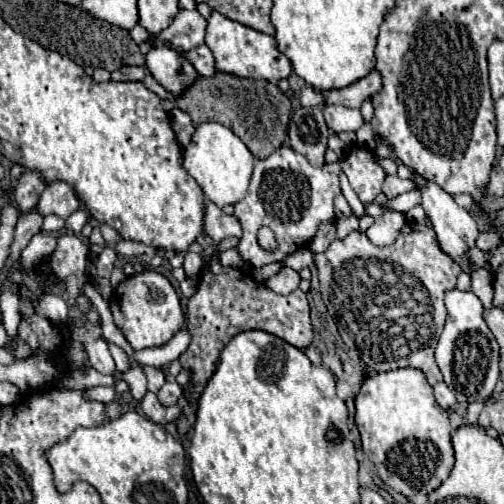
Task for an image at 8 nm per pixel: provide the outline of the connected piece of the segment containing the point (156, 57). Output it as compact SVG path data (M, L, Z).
M167 45L153 47L147 53L147 67L157 83L161 83L171 93L171 97L181 95L181 91L185 91L185 87L189 87L189 83L199 77L193 65Z

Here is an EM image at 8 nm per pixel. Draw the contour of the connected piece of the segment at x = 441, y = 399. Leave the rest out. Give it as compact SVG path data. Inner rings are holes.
M439 381L439 383L433 385L433 393L435 393L435 401L437 401L443 409L449 411L449 409L455 405L455 395L453 395L453 391L451 391L443 381Z

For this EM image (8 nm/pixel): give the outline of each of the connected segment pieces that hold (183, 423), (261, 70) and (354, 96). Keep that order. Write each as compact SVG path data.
M211 261L201 271L201 283L197 287L197 293L187 303L187 329L191 331L193 341L187 347L187 351L179 357L179 361L185 369L191 369L193 373L191 379L195 381L195 389L191 393L189 405L185 405L183 415L177 419L179 433L187 433L191 429L189 413L193 413L193 403L195 399L199 399L207 379L213 375L219 353L231 341L231 337L235 337L241 331L263 329L285 339L287 343L295 345L301 351L305 351L307 345L313 341L309 303L301 289L295 289L285 297L277 295L265 285L253 281L249 275L241 273L239 269L223 267L219 261Z
M213 11L211 17L207 19L207 37L205 37L207 47L211 49L215 57L215 67L217 71L225 73L235 73L241 77L253 77L253 79L267 79L271 83L289 77L291 73L291 63L289 59L277 49L275 37L259 33L247 25L241 25L237 21L231 21L229 17Z
M371 71L367 77L351 83L349 87L343 89L331 89L331 91L321 91L325 97L325 105L345 105L345 107L361 107L361 103L375 95L381 89L381 75L379 71Z

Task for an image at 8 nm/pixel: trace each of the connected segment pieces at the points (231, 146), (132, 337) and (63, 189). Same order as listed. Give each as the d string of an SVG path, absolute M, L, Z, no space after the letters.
M203 123L195 129L191 143L185 147L185 169L199 183L205 197L217 207L239 203L249 187L253 171L253 155L243 141L221 123Z
M145 271L143 275L127 277L115 289L109 305L113 311L115 325L123 331L133 351L165 345L185 323L185 315L183 315L183 309L181 309L179 297L175 295L173 285L169 283L167 277L155 271Z
M65 181L49 183L45 187L45 191L41 193L39 203L37 203L37 211L41 211L43 217L55 213L55 215L59 215L63 219L67 219L79 207L81 207L81 201L79 201L75 189Z

